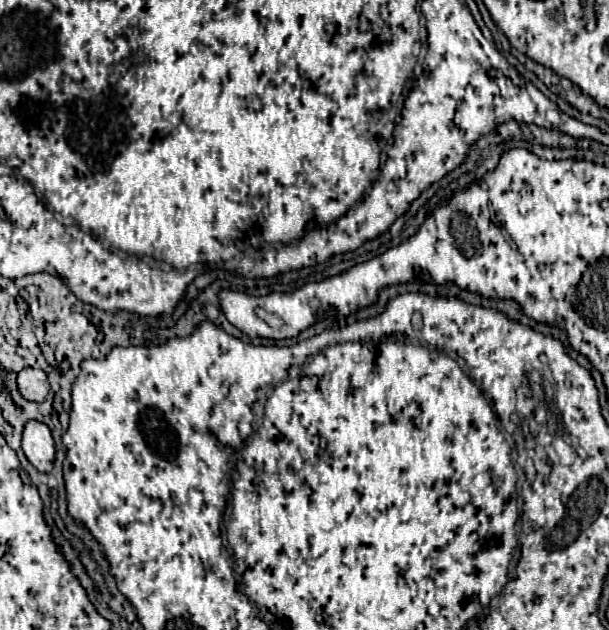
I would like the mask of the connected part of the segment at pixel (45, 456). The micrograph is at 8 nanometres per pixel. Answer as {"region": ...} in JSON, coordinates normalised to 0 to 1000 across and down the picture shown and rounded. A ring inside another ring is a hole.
{"region":[[[49,667],[39,676],[36,686],[36,714],[46,727],[46,733],[62,749],[82,749],[85,730],[89,730],[89,698],[82,689],[82,679],[69,670]]]}

